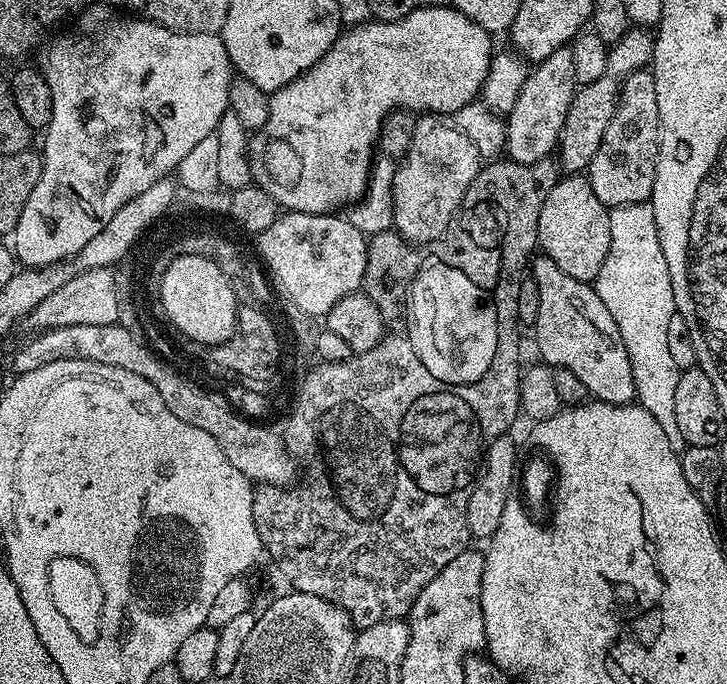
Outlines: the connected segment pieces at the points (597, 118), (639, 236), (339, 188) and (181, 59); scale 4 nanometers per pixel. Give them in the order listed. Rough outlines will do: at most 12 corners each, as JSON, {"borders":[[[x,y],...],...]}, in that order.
{"borders":[[[629,27],[609,47],[602,78],[577,87],[558,164],[588,169],[624,80],[651,65],[655,35]],[[651,203],[609,211],[594,281],[636,400],[677,454],[677,315]],[[457,8],[345,27],[268,97],[252,183],[360,200],[392,111],[481,95],[493,37]],[[93,3],[38,67],[24,268],[77,256],[213,135],[215,32]]]}

